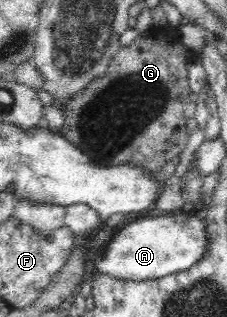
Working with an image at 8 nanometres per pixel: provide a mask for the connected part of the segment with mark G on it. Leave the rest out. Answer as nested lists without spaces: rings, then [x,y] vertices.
[[[152,24],[147,36],[137,36],[131,45],[122,48],[112,58],[103,77],[97,78],[70,98],[62,107],[64,119],[62,128],[52,130],[52,133],[74,144],[84,152],[84,155],[88,155],[93,163],[102,167],[127,163],[139,165],[152,173],[160,172],[168,161],[172,161],[184,151],[188,143],[187,120],[184,113],[192,93],[188,69],[195,58],[197,55],[183,44],[182,33],[178,26]]]

